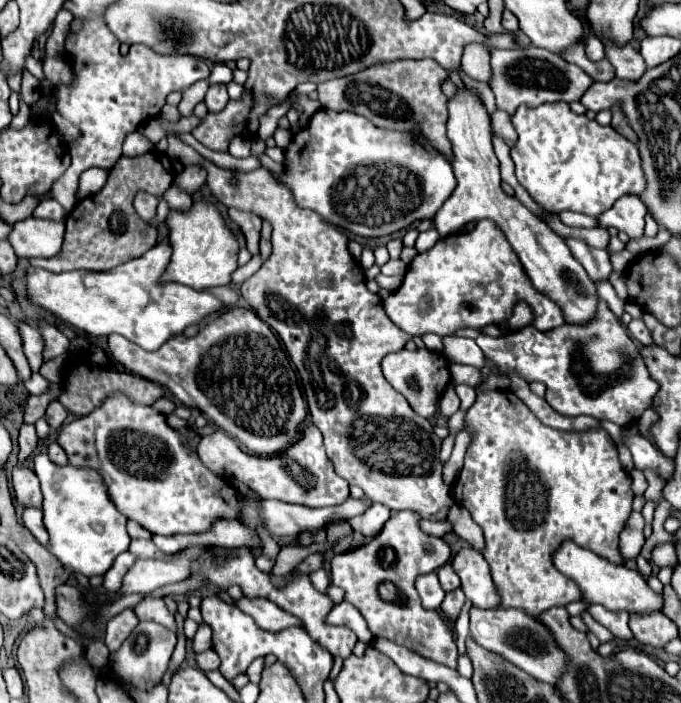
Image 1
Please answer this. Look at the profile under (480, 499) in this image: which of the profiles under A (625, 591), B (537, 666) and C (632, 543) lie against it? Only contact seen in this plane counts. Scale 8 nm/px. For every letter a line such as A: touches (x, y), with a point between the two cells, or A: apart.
A: touches (583, 547)
B: touches (521, 609)
C: touches (619, 537)

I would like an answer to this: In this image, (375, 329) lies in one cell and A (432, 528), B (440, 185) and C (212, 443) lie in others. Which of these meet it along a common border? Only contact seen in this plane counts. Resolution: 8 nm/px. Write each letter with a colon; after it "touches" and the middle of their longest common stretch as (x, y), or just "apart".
A: touches (433, 520)
B: touches (305, 207)
C: touches (328, 457)

